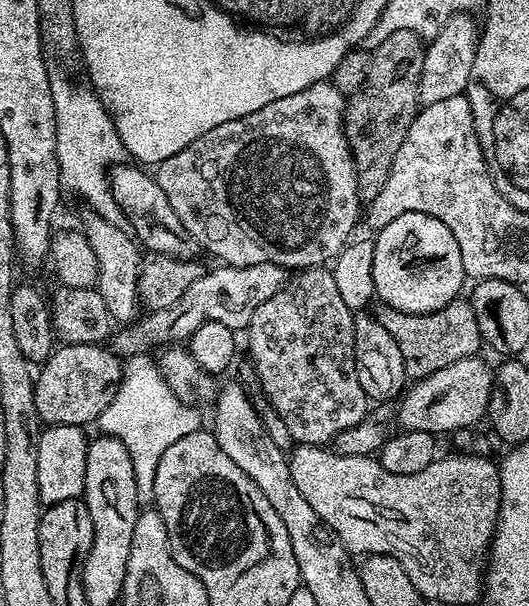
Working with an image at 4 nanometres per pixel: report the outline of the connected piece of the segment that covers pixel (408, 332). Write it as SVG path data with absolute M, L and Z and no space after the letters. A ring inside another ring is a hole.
M467 299L452 300L442 310L434 310L426 314L406 314L402 310L394 310L387 306L377 307L374 315L378 322L398 342L398 350L402 352L405 362L405 374L413 381L434 374L434 370L442 370L442 366L451 366L461 358L475 356L481 351L482 341L478 330L478 318L474 318L474 310Z

